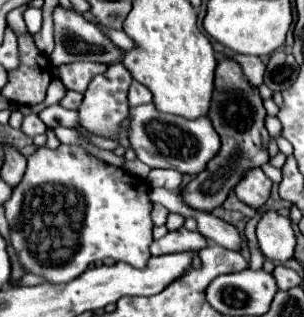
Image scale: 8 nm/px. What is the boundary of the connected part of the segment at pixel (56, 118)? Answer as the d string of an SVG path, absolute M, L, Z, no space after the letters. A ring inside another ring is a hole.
M59 104L45 108L39 113L39 117L49 128L56 128L58 125L66 128L79 127L78 111L65 109Z

